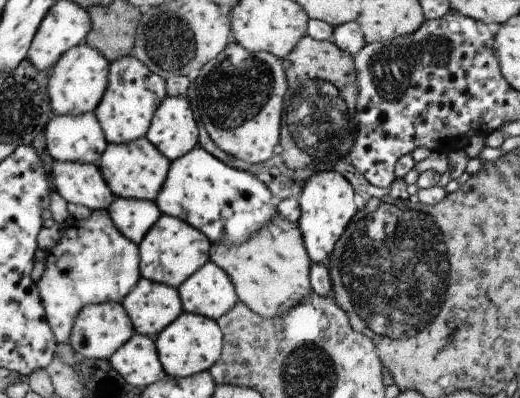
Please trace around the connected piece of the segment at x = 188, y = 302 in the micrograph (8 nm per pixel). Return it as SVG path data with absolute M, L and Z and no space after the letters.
M207 261L177 287L184 313L218 319L237 302L229 277L216 264Z

